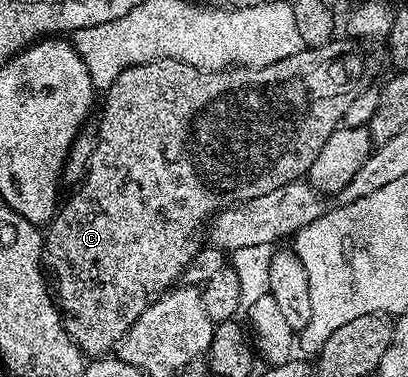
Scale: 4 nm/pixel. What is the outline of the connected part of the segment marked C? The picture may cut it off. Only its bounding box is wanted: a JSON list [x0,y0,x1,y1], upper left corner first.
[43,39,380,359]

